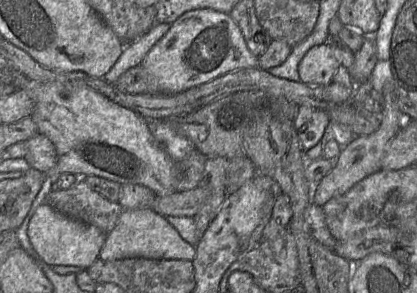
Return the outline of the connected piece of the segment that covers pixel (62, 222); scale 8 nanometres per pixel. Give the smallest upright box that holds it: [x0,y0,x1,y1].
[27,204,107,270]

